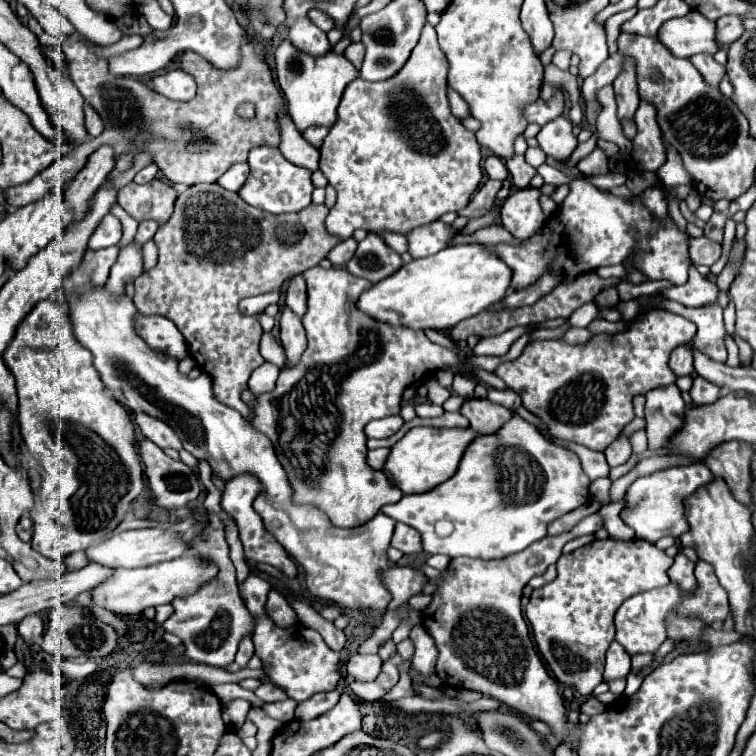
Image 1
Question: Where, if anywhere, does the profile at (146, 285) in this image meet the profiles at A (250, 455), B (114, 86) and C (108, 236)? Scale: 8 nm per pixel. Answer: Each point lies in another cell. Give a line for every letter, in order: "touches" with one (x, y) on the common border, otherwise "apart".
A: touches (222, 402)
B: touches (201, 183)
C: apart

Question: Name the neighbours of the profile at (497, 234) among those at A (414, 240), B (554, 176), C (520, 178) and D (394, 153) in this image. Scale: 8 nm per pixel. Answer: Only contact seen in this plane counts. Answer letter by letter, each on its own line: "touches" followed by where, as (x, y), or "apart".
A: touches (452, 237)
B: apart
C: apart
D: apart

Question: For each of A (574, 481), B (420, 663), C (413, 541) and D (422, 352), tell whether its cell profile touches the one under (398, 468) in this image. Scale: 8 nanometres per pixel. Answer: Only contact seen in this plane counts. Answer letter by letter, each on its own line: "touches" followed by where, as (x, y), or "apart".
A: touches (449, 477)
B: apart
C: apart
D: touches (392, 482)

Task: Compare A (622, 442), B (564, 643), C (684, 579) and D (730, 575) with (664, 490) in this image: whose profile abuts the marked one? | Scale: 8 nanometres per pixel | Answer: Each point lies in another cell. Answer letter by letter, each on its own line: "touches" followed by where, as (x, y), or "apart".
A: apart
B: touches (645, 540)
C: apart
D: touches (684, 506)

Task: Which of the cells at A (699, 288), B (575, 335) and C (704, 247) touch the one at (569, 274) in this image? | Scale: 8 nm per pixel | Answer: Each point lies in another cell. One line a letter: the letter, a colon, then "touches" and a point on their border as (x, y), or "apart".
A: touches (687, 277)
B: apart
C: touches (688, 249)

